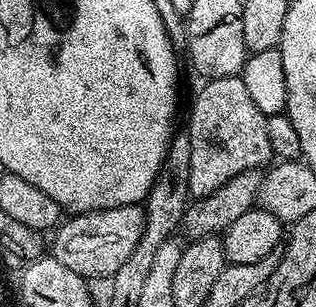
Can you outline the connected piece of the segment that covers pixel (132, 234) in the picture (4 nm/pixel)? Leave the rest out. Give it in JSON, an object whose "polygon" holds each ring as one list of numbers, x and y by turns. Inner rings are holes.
{"polygon":[[142,204,113,207,92,213,77,213,68,216,54,230,55,242,52,245,50,242,49,249,57,263,69,267,69,271,81,275,84,279,110,279,121,267,121,263,129,259,133,247,137,247,141,231,145,231,145,209]]}

